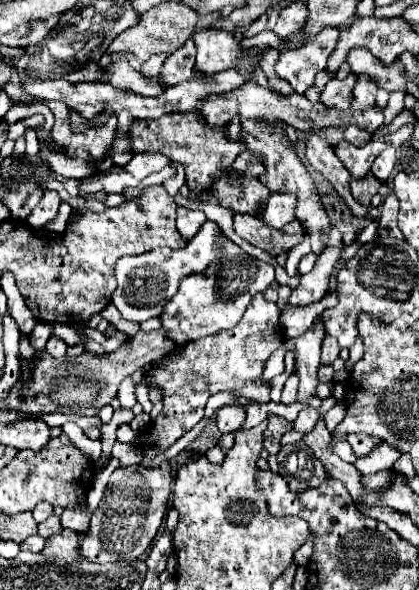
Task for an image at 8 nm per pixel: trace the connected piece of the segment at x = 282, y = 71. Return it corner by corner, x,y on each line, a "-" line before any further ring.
335,27
321,29
317,37
309,41
305,47
287,51
279,57
275,67
277,75
281,79
287,79
295,89
295,93
303,95
313,85
315,75
327,69
327,61
337,47
337,39
339,29

